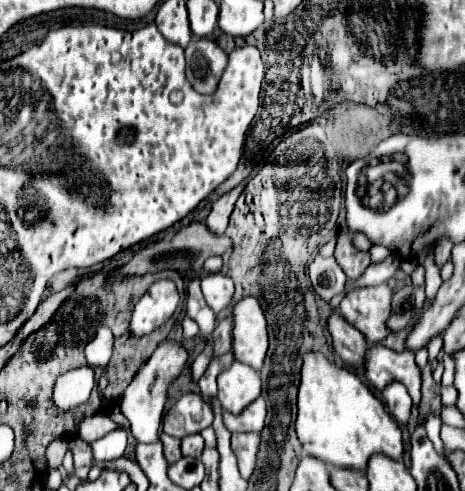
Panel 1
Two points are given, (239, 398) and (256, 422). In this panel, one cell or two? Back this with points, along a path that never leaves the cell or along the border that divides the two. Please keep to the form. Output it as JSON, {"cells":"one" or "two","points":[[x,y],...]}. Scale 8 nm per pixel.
{"cells":"two","points":[[222,409],[228,410],[233,414],[240,414],[252,401],[261,396]]}

